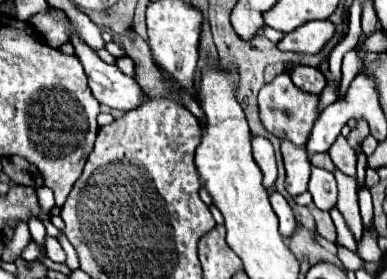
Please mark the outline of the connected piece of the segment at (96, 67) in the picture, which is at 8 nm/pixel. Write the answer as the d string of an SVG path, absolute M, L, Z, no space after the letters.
M76 28L70 30L70 42L76 48L76 56L80 58L90 90L100 104L106 104L116 110L132 110L140 104L144 92L132 76L122 74L114 64L102 62L96 52L78 36Z

